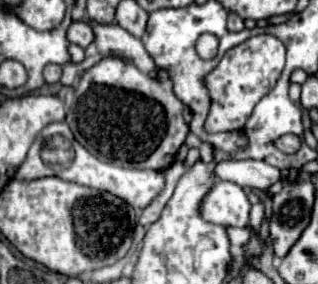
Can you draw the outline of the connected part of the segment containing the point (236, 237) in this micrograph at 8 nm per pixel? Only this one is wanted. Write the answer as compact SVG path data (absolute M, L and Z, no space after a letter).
M226 228L232 246L244 246L250 240L250 232L246 228Z

